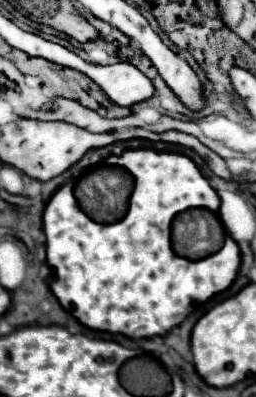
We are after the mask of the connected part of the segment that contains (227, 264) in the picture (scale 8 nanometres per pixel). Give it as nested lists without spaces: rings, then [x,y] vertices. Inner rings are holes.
[[[152,149],[126,151],[118,157],[108,157],[110,165],[124,167],[132,173],[136,185],[130,197],[128,213],[110,225],[92,221],[74,201],[72,183],[62,185],[50,199],[44,211],[44,233],[46,233],[46,251],[50,267],[50,289],[58,297],[60,305],[72,313],[82,325],[108,333],[122,333],[132,339],[166,335],[170,329],[180,325],[198,303],[208,301],[212,295],[226,291],[238,275],[240,269],[240,249],[238,245],[224,245],[218,253],[208,255],[198,261],[180,257],[172,249],[170,225],[176,213],[190,207],[206,207],[218,211],[220,197],[202,177],[192,159],[180,153],[158,153]]]

